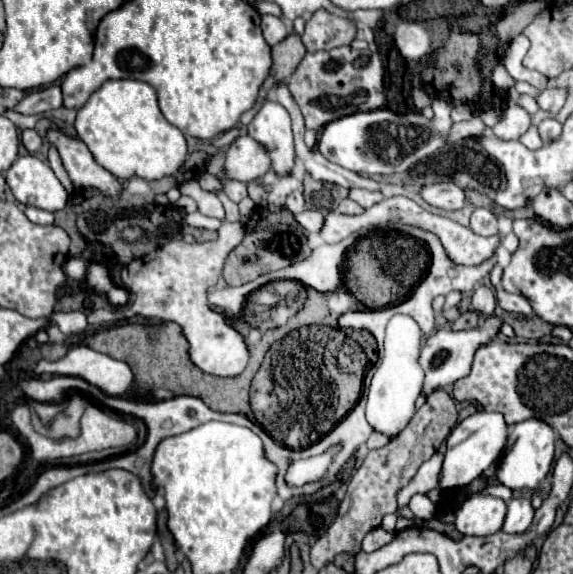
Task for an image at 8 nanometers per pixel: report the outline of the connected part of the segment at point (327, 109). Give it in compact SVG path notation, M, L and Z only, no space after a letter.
M353 47L307 53L289 77L289 89L303 111L307 129L319 131L323 125L339 117L357 111L373 111L383 105L383 61L369 49L357 51Z

